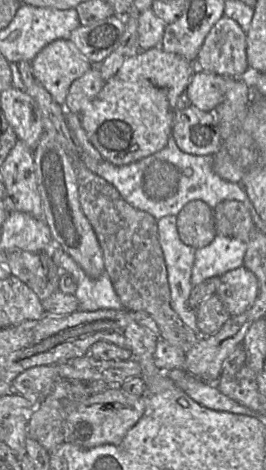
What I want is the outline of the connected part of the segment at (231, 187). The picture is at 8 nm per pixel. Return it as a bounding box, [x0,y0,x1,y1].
[81,134,249,220]

